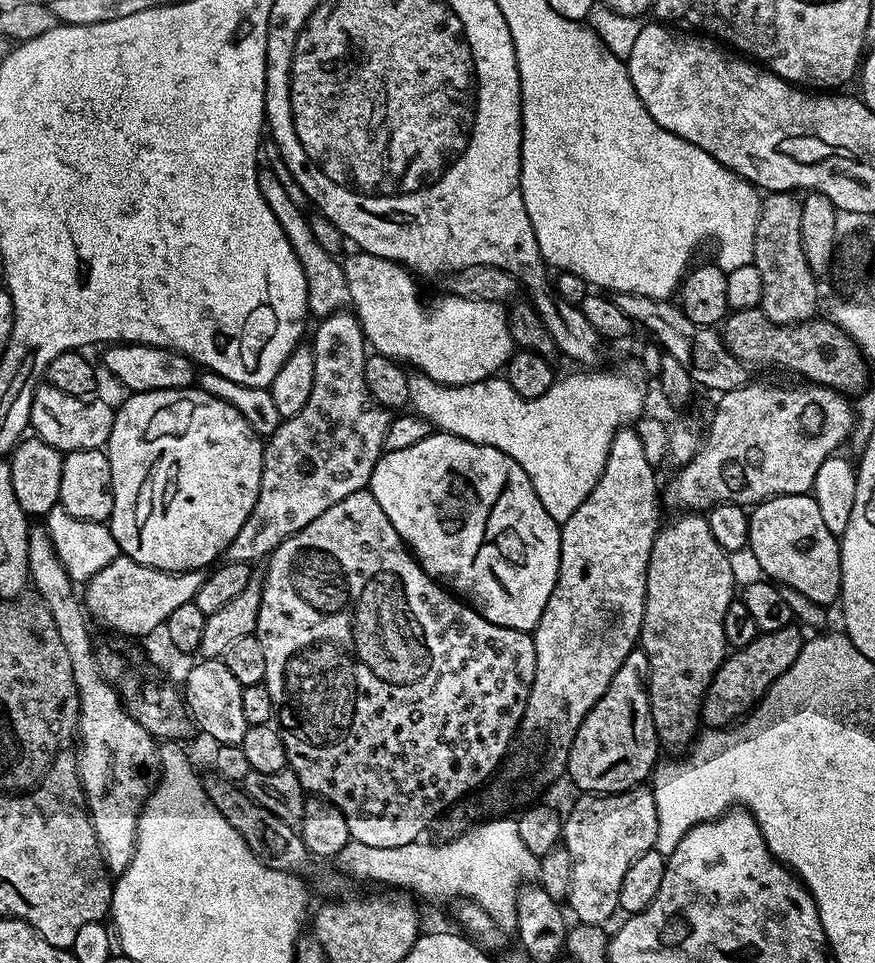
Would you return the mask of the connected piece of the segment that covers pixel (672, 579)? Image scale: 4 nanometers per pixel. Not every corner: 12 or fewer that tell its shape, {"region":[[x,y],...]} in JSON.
{"region":[[704,514],[654,538],[638,648],[656,739],[687,749],[730,652],[733,557]]}

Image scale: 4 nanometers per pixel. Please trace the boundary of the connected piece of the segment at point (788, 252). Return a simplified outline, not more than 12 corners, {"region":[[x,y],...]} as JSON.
{"region":[[763,197],[751,264],[775,324],[817,315],[802,200]]}

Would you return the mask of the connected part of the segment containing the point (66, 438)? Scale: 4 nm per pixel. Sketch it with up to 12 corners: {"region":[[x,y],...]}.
{"region":[[41,382],[31,431],[61,454],[103,449],[116,413]]}

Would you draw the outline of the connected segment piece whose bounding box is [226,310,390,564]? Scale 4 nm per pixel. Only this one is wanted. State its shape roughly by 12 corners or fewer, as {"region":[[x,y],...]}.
{"region":[[356,313],[310,341],[314,386],[267,437],[228,560],[263,561],[369,487],[390,412]]}

